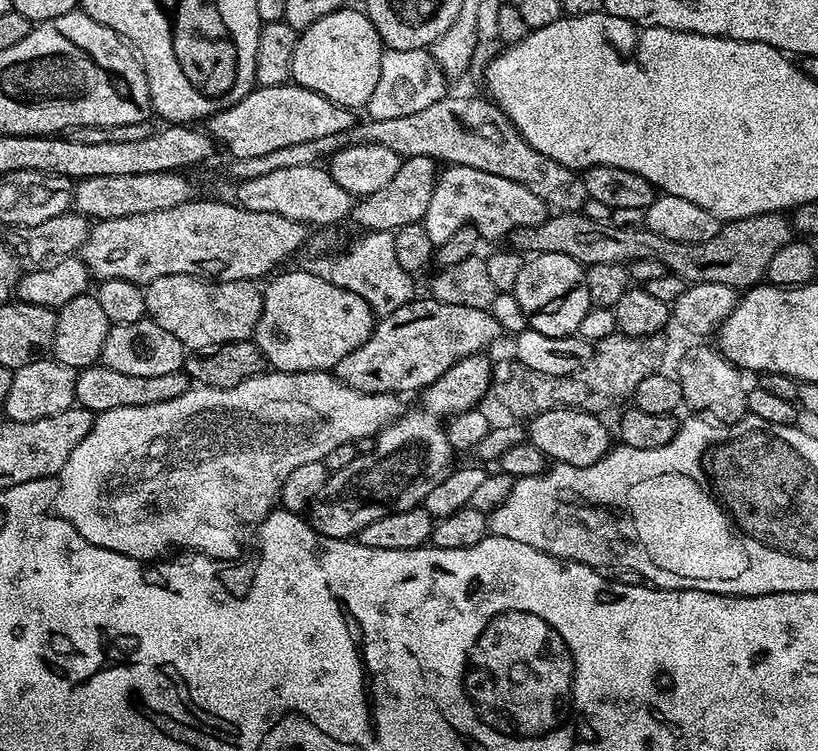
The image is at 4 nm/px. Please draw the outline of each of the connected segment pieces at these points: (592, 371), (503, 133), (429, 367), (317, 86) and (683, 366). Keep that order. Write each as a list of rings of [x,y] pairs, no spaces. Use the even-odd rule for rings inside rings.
[[[616,331],[610,338],[595,341],[592,357],[582,370],[569,376],[554,374],[538,374],[538,370],[530,370],[530,366],[522,366],[515,358],[496,360],[492,366],[491,391],[496,392],[498,399],[504,403],[509,417],[519,418],[527,422],[538,414],[546,414],[546,410],[559,408],[576,408],[580,412],[604,414],[607,408],[627,401],[632,391],[650,374],[661,371],[664,365],[663,335],[625,336]]]
[[[445,94],[434,106],[426,106],[426,110],[418,110],[418,114],[405,114],[403,118],[364,118],[364,121],[353,123],[350,130],[342,130],[342,134],[326,134],[326,138],[313,138],[310,142],[294,142],[294,146],[285,146],[282,150],[270,150],[270,154],[258,154],[256,158],[246,158],[236,160],[233,163],[232,172],[237,181],[258,178],[261,174],[270,174],[273,170],[285,168],[286,166],[310,166],[327,161],[336,152],[344,147],[352,147],[355,144],[374,143],[378,146],[386,146],[401,158],[409,156],[425,156],[437,162],[443,162],[451,166],[461,164],[474,170],[482,170],[486,174],[498,174],[498,178],[510,178],[510,182],[518,182],[526,186],[526,190],[531,190],[542,198],[542,202],[547,204],[549,209],[556,212],[580,212],[583,204],[589,203],[584,185],[584,177],[577,169],[562,166],[562,162],[554,162],[546,154],[534,150],[526,138],[512,121],[509,120],[505,112],[500,109],[500,105],[491,99],[479,100],[476,96],[452,96]]]
[[[415,298],[408,304],[388,316],[381,316],[375,321],[370,338],[358,346],[358,350],[350,350],[342,362],[334,370],[342,383],[359,392],[366,394],[405,394],[404,392],[419,393],[440,378],[450,366],[454,366],[462,358],[467,356],[479,356],[496,339],[501,339],[502,333],[498,322],[494,322],[491,311],[487,308],[475,308],[474,306],[450,306],[446,302],[438,302],[431,298]]]
[[[341,6],[334,14],[318,18],[314,26],[299,33],[292,63],[292,80],[295,83],[353,110],[363,109],[370,94],[374,94],[385,49],[367,12],[356,8]]]
[[[700,342],[680,360],[678,379],[682,386],[684,404],[692,407],[696,414],[711,414],[717,421],[733,424],[744,419],[748,412],[748,388],[741,369],[724,357],[719,347],[707,348],[707,343]]]

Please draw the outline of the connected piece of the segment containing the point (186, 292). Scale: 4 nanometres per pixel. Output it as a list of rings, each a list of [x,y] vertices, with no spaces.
[[[166,274],[162,278],[154,278],[154,282],[144,288],[144,297],[147,319],[158,322],[162,330],[174,334],[185,350],[211,350],[221,344],[253,339],[264,305],[261,285],[255,280],[201,280],[186,274]]]

